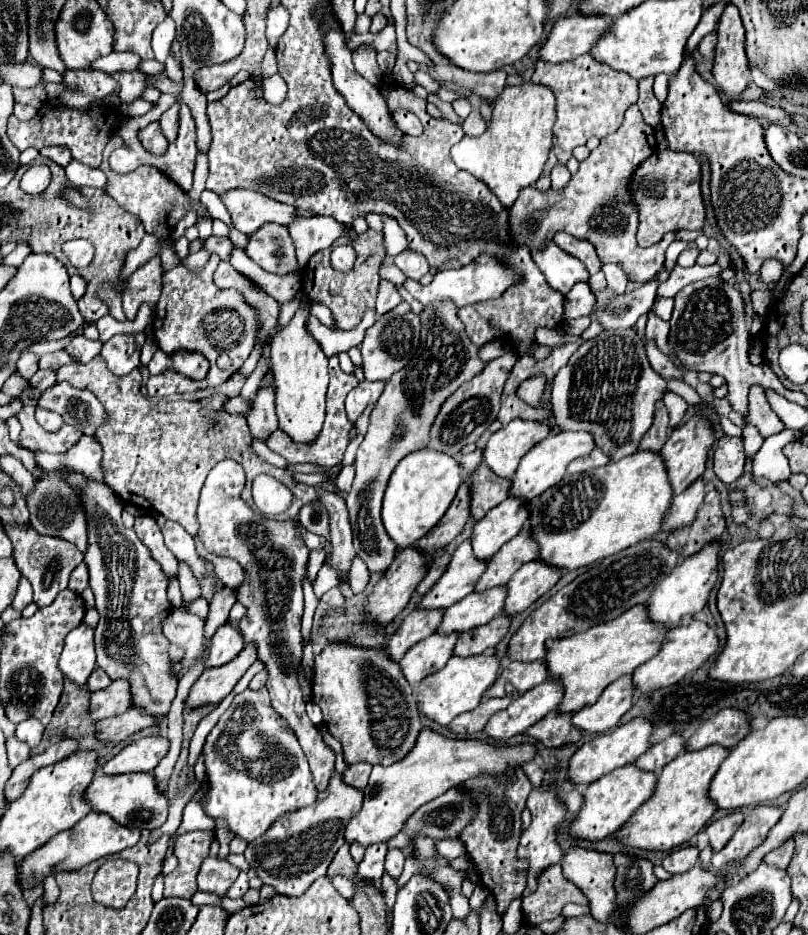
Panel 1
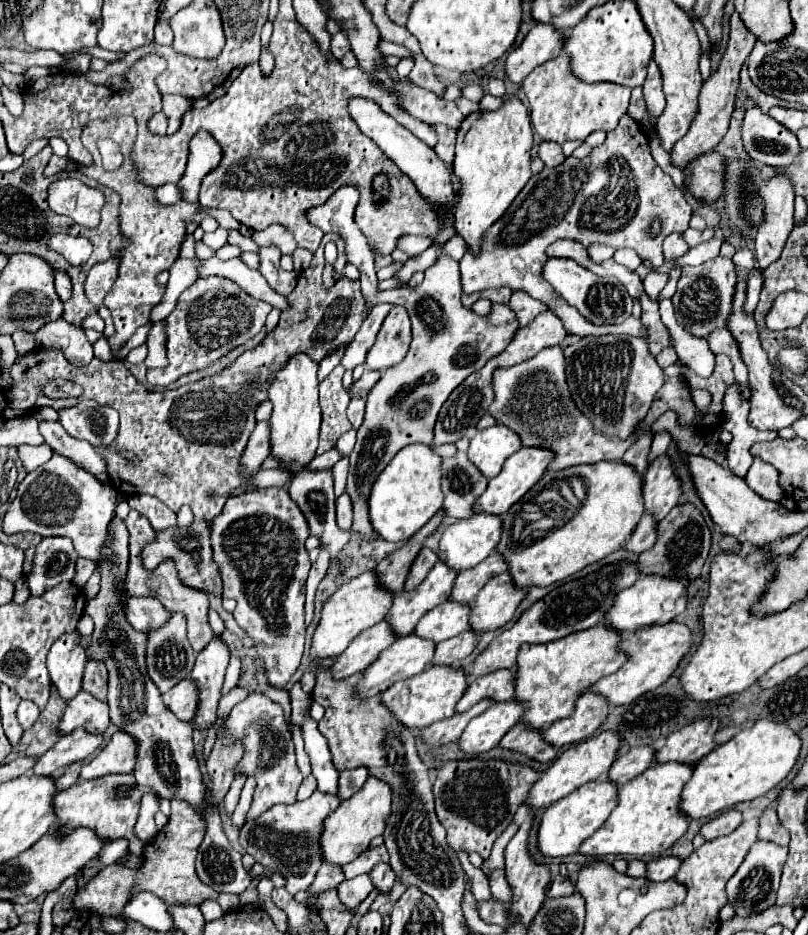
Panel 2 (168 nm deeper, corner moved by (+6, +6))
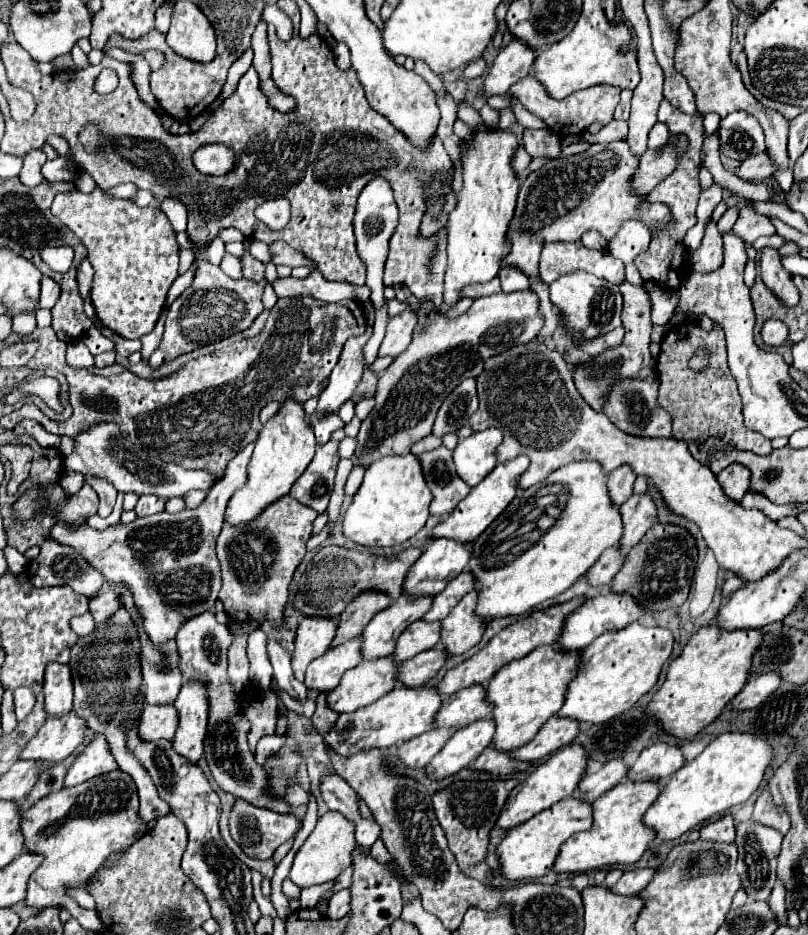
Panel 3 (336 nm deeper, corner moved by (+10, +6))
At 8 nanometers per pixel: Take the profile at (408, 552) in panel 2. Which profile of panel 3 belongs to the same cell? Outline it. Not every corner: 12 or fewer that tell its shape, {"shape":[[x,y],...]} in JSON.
{"shape":[[363,591],[341,613],[331,647],[357,637],[389,595]]}

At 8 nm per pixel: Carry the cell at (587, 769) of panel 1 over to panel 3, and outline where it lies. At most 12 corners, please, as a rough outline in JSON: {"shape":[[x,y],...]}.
{"shape":[[567,745],[507,797],[495,823],[513,829],[577,789],[587,755]]}

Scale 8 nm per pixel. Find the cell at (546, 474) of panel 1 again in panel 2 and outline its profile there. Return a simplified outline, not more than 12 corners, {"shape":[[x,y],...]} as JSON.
{"shape":[[521,447],[477,499],[503,515],[545,473],[553,451]]}

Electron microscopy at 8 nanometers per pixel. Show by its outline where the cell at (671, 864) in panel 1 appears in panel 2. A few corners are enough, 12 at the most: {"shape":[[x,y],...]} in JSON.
{"shape":[[663,855],[649,861],[647,879],[667,881],[677,875],[681,859]]}

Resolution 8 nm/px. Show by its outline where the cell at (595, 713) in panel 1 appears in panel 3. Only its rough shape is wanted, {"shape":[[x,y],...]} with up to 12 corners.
{"shape":[[551,717],[527,745],[517,761],[545,759],[569,745],[579,731],[573,719]]}

